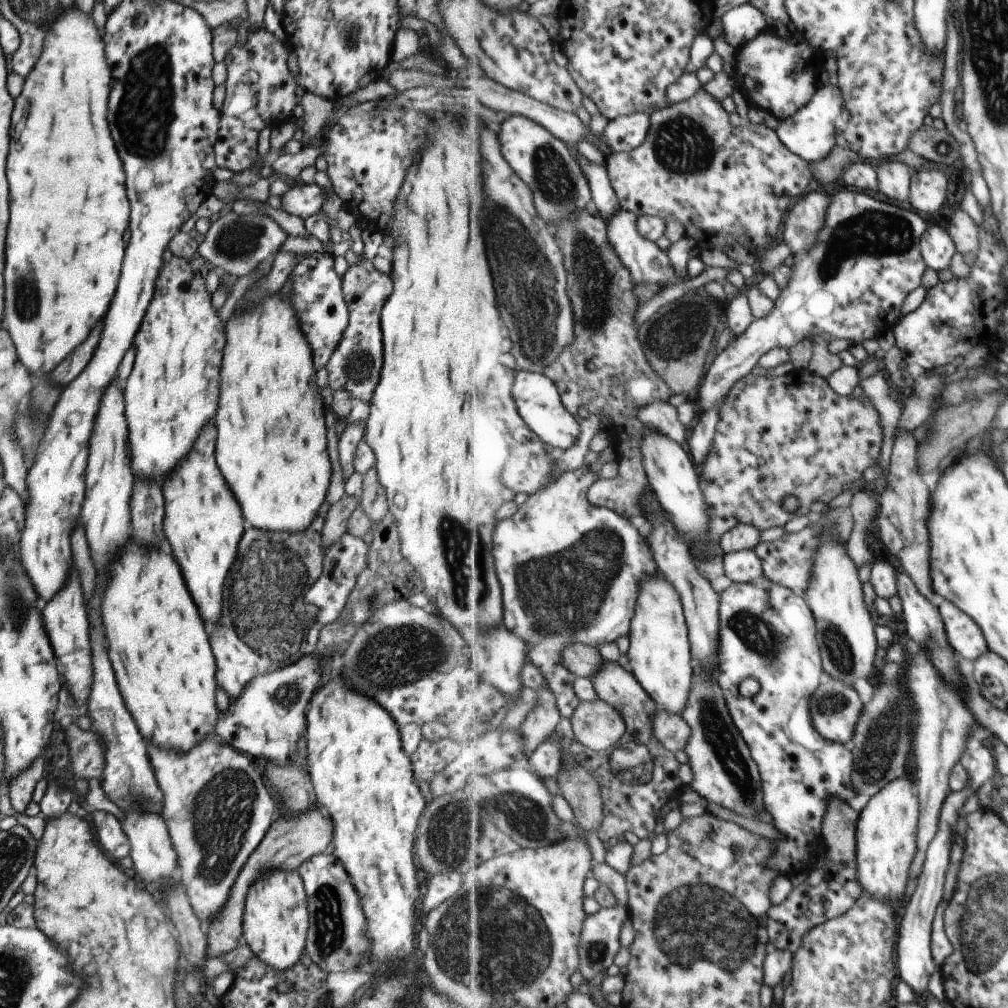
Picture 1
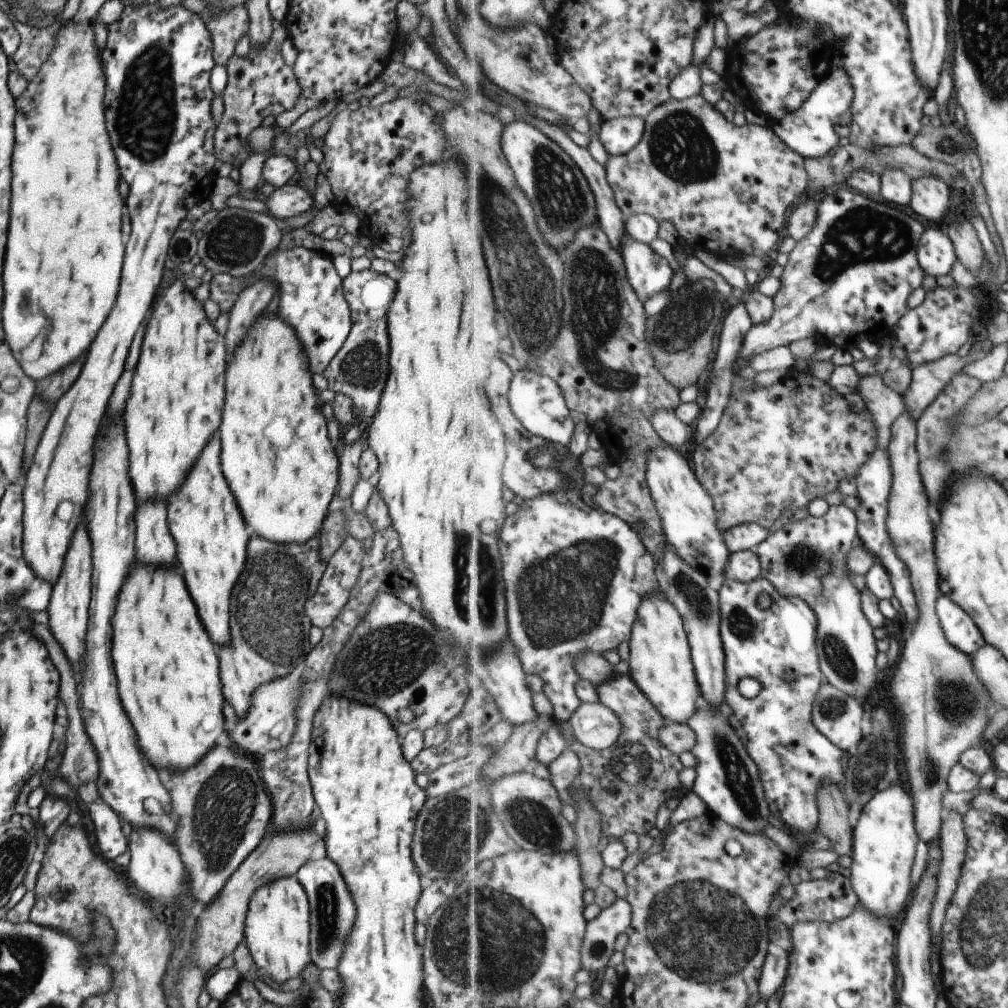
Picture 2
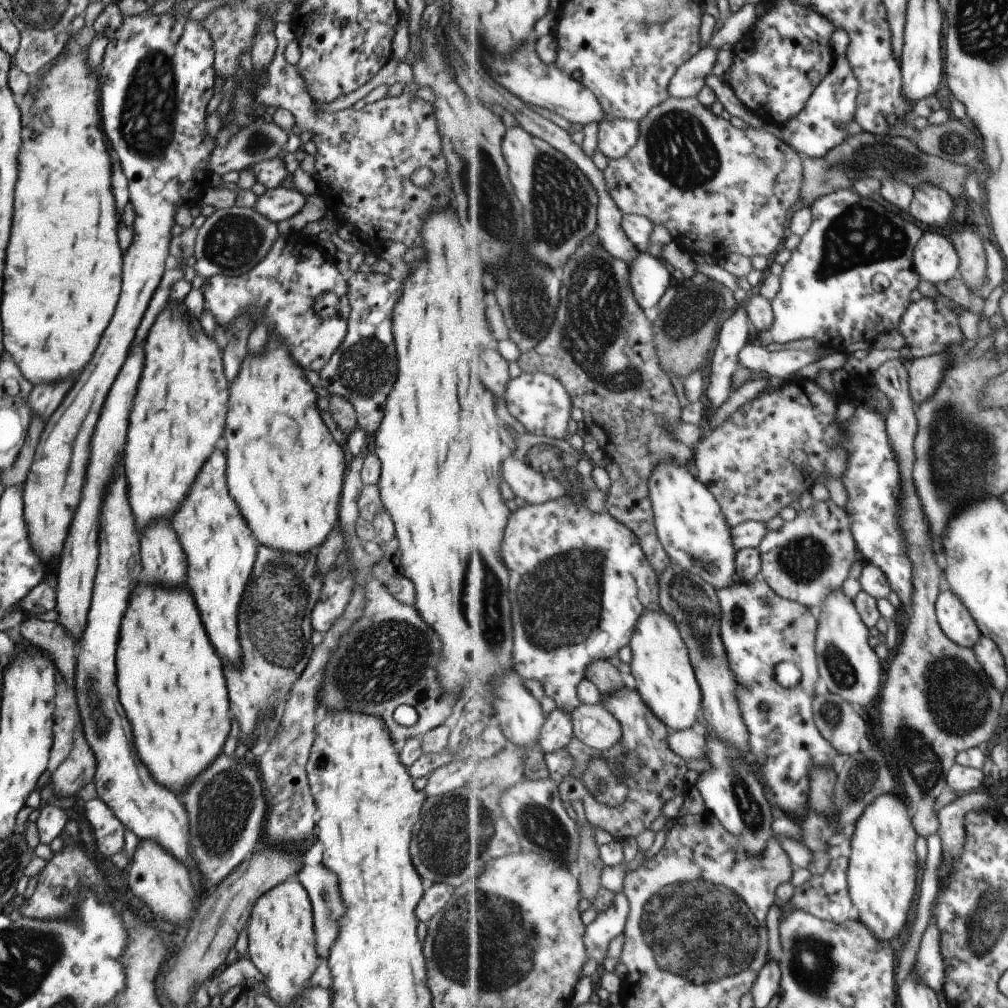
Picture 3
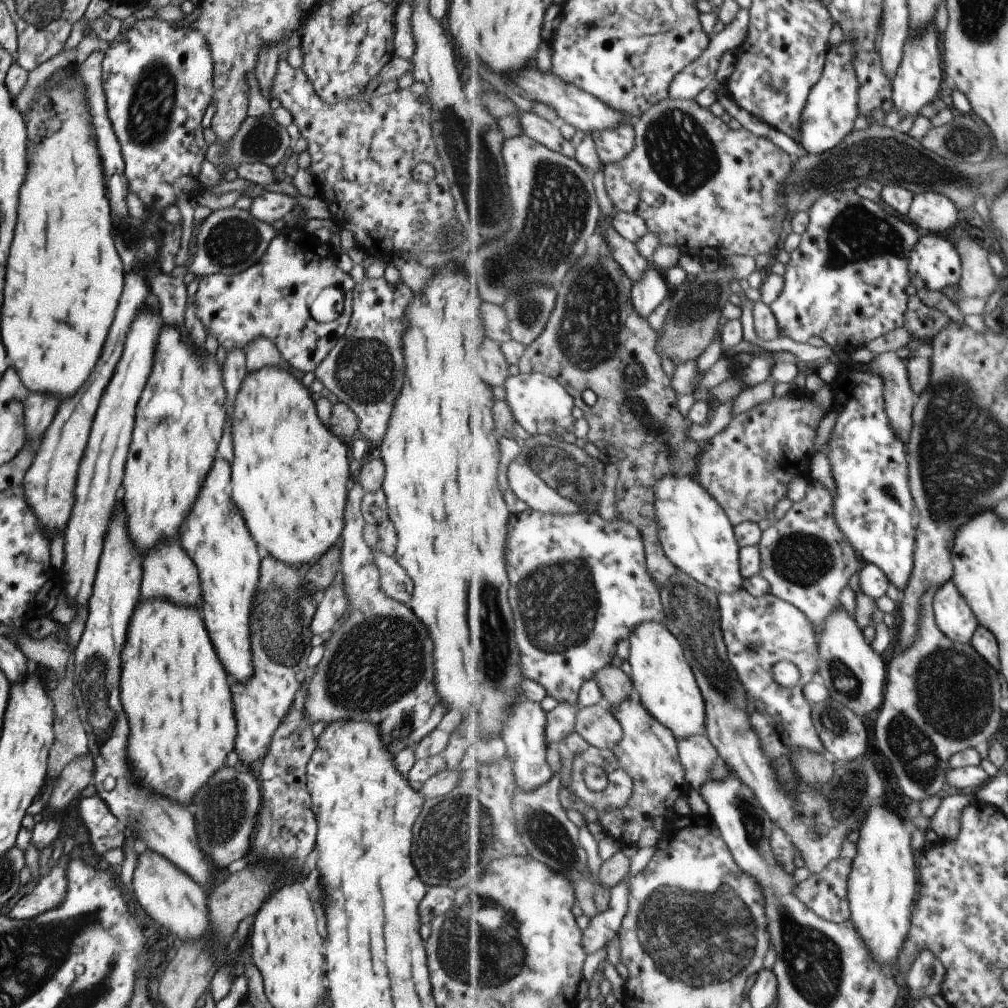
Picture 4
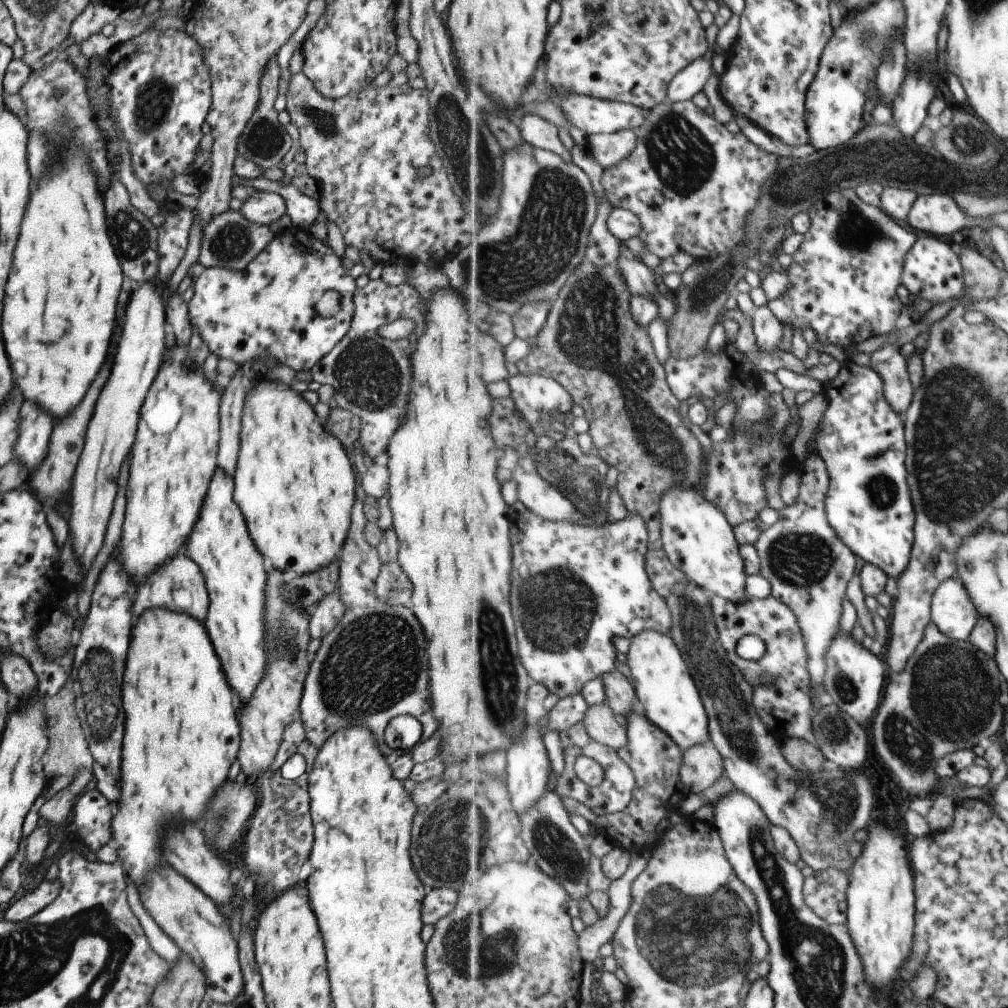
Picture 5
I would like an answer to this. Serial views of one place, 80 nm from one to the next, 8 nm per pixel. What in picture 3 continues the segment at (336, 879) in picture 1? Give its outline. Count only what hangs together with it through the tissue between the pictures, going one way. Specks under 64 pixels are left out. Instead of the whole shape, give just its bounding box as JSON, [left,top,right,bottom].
[296,862,345,959]

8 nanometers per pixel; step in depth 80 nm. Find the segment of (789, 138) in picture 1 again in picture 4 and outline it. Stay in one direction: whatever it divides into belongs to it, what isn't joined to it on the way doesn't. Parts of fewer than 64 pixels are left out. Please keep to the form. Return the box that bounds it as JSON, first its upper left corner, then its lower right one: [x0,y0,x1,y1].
[795,39,861,155]

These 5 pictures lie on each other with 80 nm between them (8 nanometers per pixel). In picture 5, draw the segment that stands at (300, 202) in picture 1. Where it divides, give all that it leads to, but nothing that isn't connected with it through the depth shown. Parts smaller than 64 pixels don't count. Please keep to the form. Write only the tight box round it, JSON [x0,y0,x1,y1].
[238,191,286,225]

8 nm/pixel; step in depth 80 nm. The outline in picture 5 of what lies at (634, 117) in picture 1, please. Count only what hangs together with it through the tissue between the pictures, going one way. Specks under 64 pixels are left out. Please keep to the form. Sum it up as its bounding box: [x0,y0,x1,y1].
[587,130,638,169]

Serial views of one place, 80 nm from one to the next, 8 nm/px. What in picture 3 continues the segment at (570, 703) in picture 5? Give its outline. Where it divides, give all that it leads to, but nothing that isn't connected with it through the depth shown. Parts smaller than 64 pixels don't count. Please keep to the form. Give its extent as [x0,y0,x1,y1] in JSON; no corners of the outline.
[540,708,574,754]

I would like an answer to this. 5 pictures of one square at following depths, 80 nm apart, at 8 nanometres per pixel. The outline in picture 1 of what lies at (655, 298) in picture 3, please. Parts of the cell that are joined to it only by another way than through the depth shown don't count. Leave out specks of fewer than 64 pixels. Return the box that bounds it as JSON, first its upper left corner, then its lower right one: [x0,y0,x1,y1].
[608,209,678,286]

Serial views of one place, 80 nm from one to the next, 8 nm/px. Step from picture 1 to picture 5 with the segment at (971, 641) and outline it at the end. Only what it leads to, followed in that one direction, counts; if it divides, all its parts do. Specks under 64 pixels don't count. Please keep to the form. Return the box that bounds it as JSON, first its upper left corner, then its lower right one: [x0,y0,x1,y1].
[932,577,980,641]

